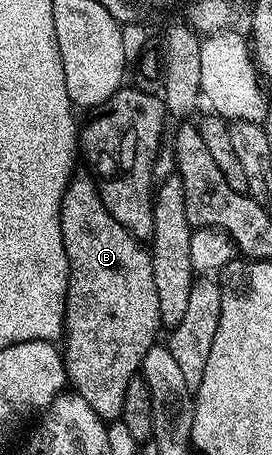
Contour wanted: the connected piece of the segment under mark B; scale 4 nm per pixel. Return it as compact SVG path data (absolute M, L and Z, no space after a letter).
M72 178L65 189L61 201L61 237L65 257L69 261L67 278L67 308L65 309L65 334L61 340L63 364L67 370L68 384L75 394L85 397L104 421L115 421L122 416L125 405L125 389L129 381L140 374L145 353L156 346L161 330L161 305L158 304L158 291L153 281L151 252L140 240L127 232L105 209L105 201L99 196L99 186L94 178Z

